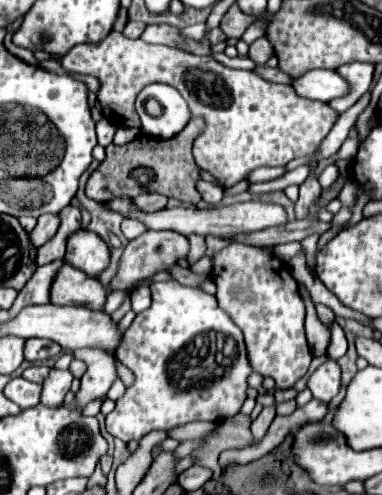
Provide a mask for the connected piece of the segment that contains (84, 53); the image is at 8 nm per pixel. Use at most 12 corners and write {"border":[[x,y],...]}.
{"border":[[115,30],[67,72],[117,128],[147,84],[207,120],[197,166],[225,188],[315,154],[339,116],[209,56]]}

